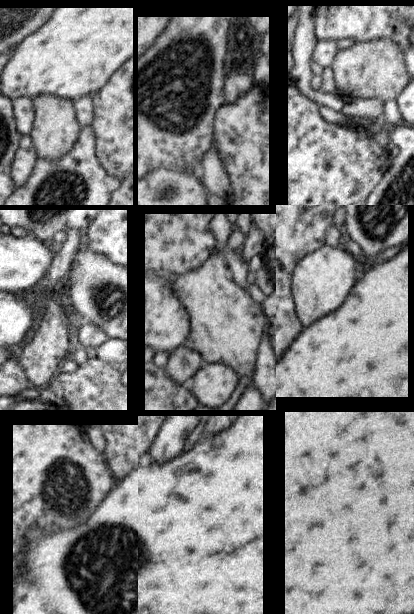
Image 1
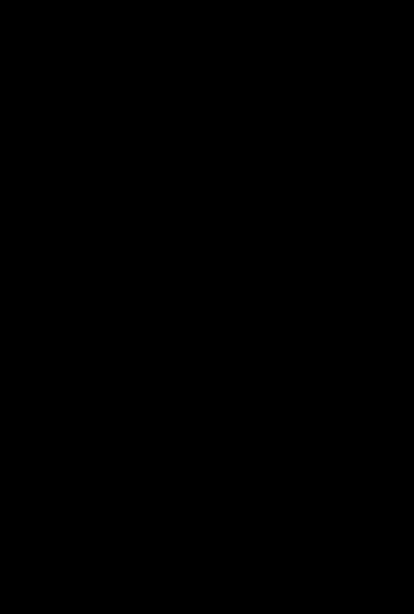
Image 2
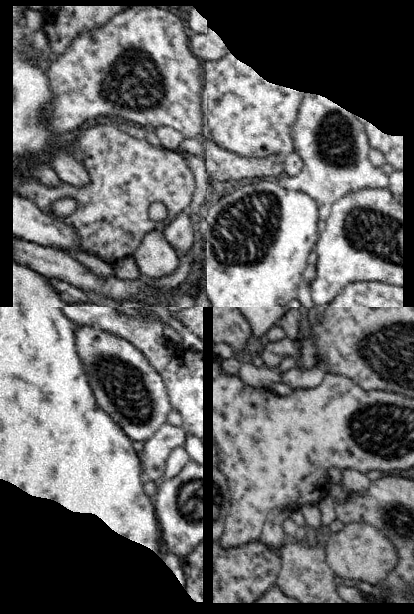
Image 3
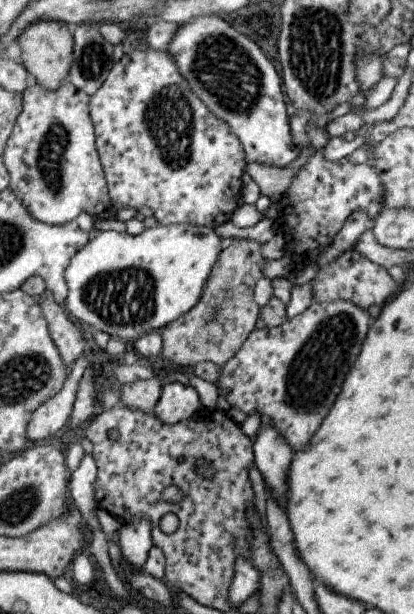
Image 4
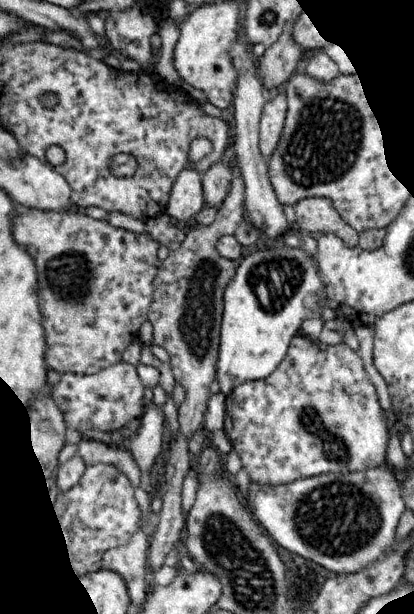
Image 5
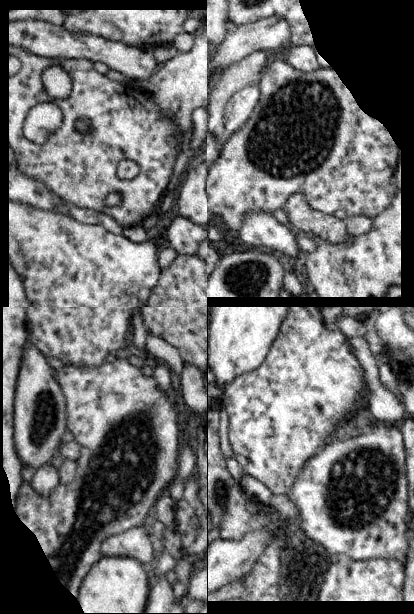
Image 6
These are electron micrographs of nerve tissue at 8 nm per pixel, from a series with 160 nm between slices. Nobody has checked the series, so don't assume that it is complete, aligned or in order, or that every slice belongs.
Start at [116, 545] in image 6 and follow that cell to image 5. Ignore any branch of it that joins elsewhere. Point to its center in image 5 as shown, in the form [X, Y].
[128, 560]

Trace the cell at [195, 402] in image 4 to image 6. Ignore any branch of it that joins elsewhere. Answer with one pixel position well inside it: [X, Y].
[194, 202]

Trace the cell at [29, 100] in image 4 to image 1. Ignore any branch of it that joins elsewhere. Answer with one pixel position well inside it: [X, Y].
[73, 196]

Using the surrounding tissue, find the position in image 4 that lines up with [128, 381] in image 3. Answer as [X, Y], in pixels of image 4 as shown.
[319, 333]

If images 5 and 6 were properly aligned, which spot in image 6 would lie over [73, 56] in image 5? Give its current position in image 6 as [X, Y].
[77, 68]

